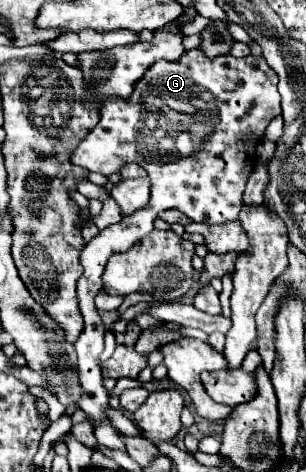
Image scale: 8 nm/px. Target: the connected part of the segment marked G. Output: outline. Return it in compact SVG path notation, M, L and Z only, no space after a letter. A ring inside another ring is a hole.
M200 49L186 51L178 63L154 63L134 85L130 99L102 99L98 125L82 139L78 151L72 155L72 163L102 175L118 173L126 163L138 163L146 169L152 183L148 205L100 231L80 255L84 273L78 281L78 299L84 329L76 341L82 381L82 399L78 407L90 417L98 445L106 449L126 453L120 431L106 417L110 393L104 387L102 367L98 365L98 355L104 351L106 327L94 297L100 291L98 287L102 287L100 277L106 261L110 255L124 253L138 243L138 239L144 239L154 229L158 213L166 209L178 209L194 223L208 225L222 225L238 219L238 211L242 211L242 193L256 165L256 145L264 137L268 123L282 113L276 85L278 75L274 75L274 69L262 57L248 55L236 59L232 55L220 55L208 59ZM192 125L208 127L208 131L192 131L194 143L208 137L208 153L196 151L182 155L176 149L178 131L190 131Z

